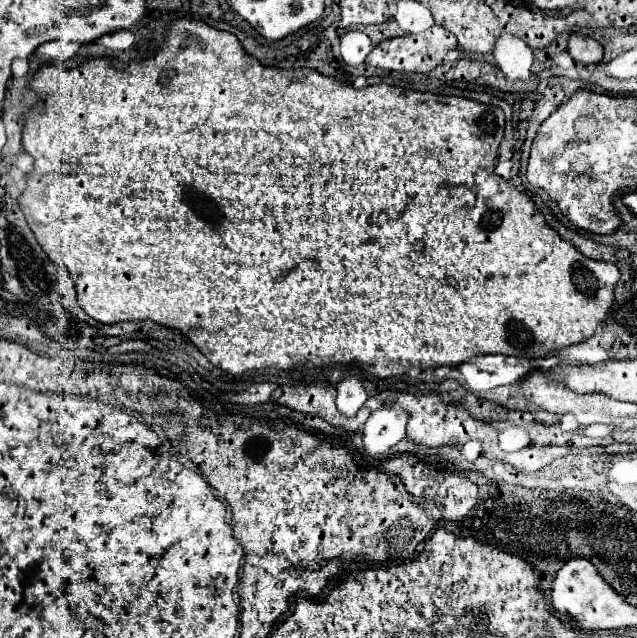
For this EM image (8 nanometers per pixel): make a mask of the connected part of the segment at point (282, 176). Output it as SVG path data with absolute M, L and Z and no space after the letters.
M177 18L175 22L169 22L165 26L165 30L167 30L167 36L165 36L163 44L157 48L157 52L153 52L151 56L147 56L141 62L123 64L123 62L116 61L111 64L108 58L93 58L93 60L85 60L83 64L79 64L75 68L61 68L59 64L45 64L33 74L33 78L27 84L27 88L37 94L37 104L23 112L23 132L21 134L23 134L23 148L25 148L25 152L29 152L35 158L35 162L33 162L33 172L29 172L29 178L27 178L27 188L23 190L23 194L19 194L17 202L21 206L21 212L25 212L27 224L33 230L33 234L35 234L37 242L41 244L41 248L45 250L45 254L55 264L67 266L71 280L75 282L77 300L79 300L81 308L97 322L115 324L115 322L123 322L123 320L147 320L149 318L153 322L177 328L209 358L209 362L213 366L217 366L233 376L241 376L245 370L259 370L259 368L269 368L269 366L325 368L325 366L333 366L333 364L349 364L349 366L355 364L357 368L373 372L377 378L389 378L389 376L405 374L411 368L427 370L427 368L439 368L439 366L457 366L477 354L505 354L505 356L539 358L549 352L579 344L585 338L591 338L595 334L597 326L603 324L603 320L607 318L607 312L613 304L613 286L619 280L617 266L613 262L591 260L591 258L583 256L571 242L561 240L559 234L555 234L555 230L547 226L545 216L537 210L535 202L527 194L519 192L507 180L503 180L501 176L497 176L493 172L495 154L497 154L499 142L503 138L503 126L505 126L505 116L503 116L501 108L491 106L491 104L481 104L481 102L475 102L469 98L439 96L439 94L429 94L429 92L427 94L423 92L425 98L419 98L419 92L415 92L415 90L409 90L409 94L415 94L415 98L409 98L403 92L403 88L397 88L391 84L373 84L373 86L365 86L365 88L353 88L351 84L343 84L337 78L323 76L311 68L283 70L283 68L263 66L257 58L249 56L243 50L241 42L237 40L235 34L211 28L195 18Z

